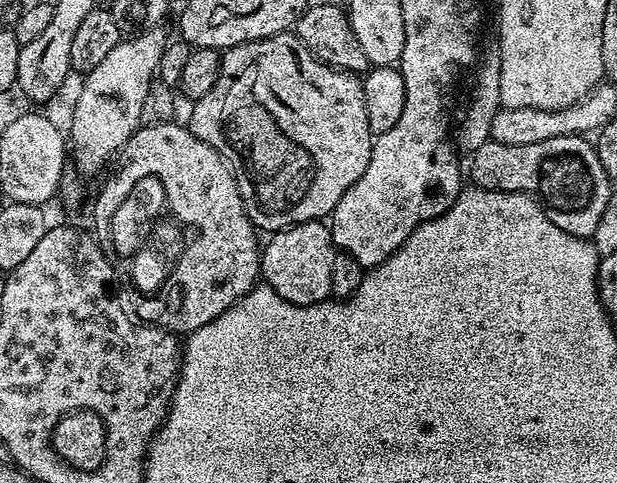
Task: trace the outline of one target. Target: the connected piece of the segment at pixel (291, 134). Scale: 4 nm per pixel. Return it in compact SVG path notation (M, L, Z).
M294 33L273 35L260 41L227 47L220 56L222 64L218 70L218 84L193 104L194 112L191 113L190 120L188 120L190 132L196 137L200 137L200 141L212 144L217 151L223 153L235 151L238 154L236 178L240 197L248 217L259 232L273 233L282 231L285 227L294 227L298 223L307 223L313 219L325 220L336 209L340 197L344 197L344 193L348 193L348 189L352 189L352 185L356 185L356 181L360 181L360 177L364 177L364 169L368 169L368 161L372 157L375 136L370 133L368 113L364 113L362 79L357 74L338 71L335 67L329 67L327 63L322 63L319 59L314 58L314 54L298 40L297 34Z

